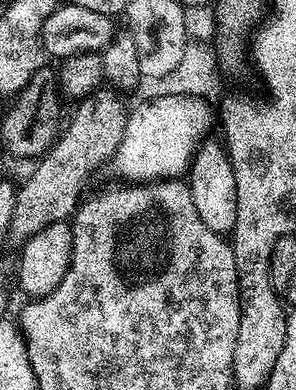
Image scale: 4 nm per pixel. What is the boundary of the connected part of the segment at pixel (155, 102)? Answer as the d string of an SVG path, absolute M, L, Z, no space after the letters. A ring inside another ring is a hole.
M166 96L145 100L127 113L124 135L114 150L116 172L128 182L155 182L187 173L197 148L212 124L210 104L197 96Z

